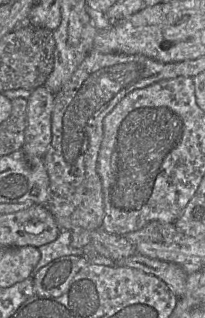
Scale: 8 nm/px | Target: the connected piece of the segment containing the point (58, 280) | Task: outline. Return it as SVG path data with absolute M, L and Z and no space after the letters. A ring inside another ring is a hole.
M84 255L59 257L33 276L35 295L42 297L59 297L69 288L74 276L89 263Z

